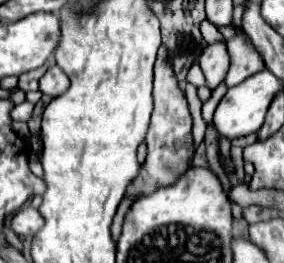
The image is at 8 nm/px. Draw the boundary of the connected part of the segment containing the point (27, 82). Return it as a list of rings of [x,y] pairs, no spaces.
[[[42,65],[42,67],[38,67],[36,71],[28,71],[26,75],[20,75],[20,79],[18,79],[18,89],[24,91],[24,93],[28,93],[28,91],[38,91],[38,81],[40,81],[40,77],[46,73],[46,69],[48,69],[48,65]]]

